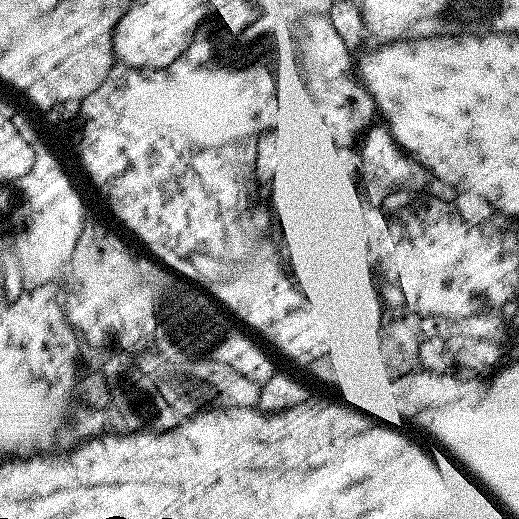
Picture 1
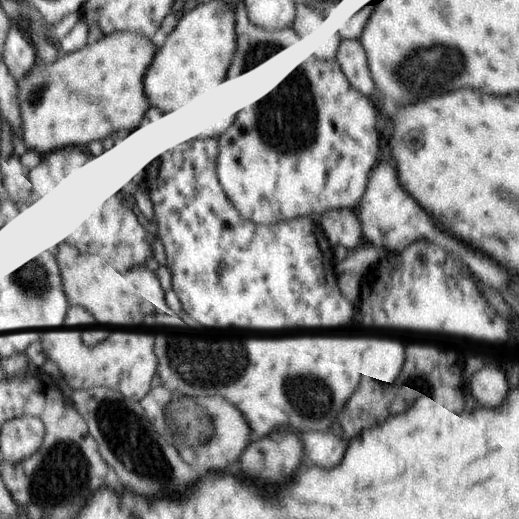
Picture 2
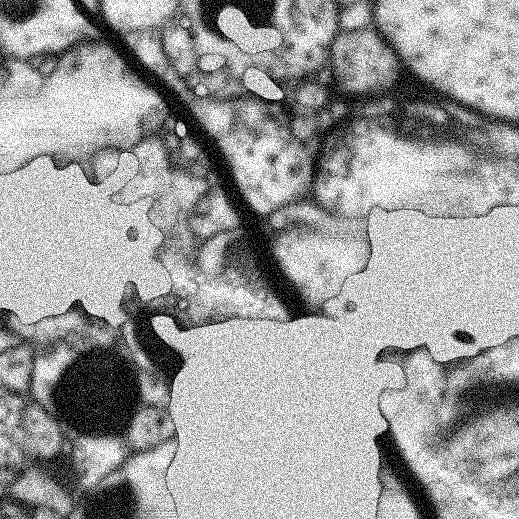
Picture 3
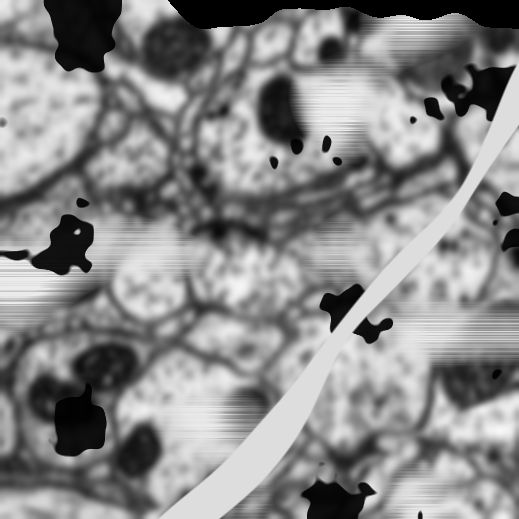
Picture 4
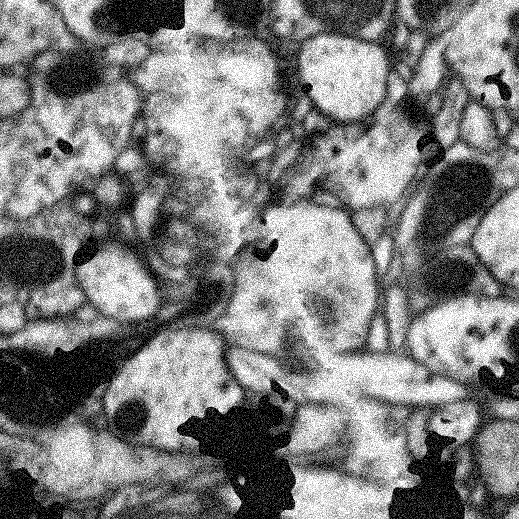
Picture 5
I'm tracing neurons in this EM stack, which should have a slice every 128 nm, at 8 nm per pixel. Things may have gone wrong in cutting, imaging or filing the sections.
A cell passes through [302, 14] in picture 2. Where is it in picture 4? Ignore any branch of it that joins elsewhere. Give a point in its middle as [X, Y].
[234, 58]

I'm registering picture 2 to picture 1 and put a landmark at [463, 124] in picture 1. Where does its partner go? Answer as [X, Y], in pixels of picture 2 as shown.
[450, 170]

